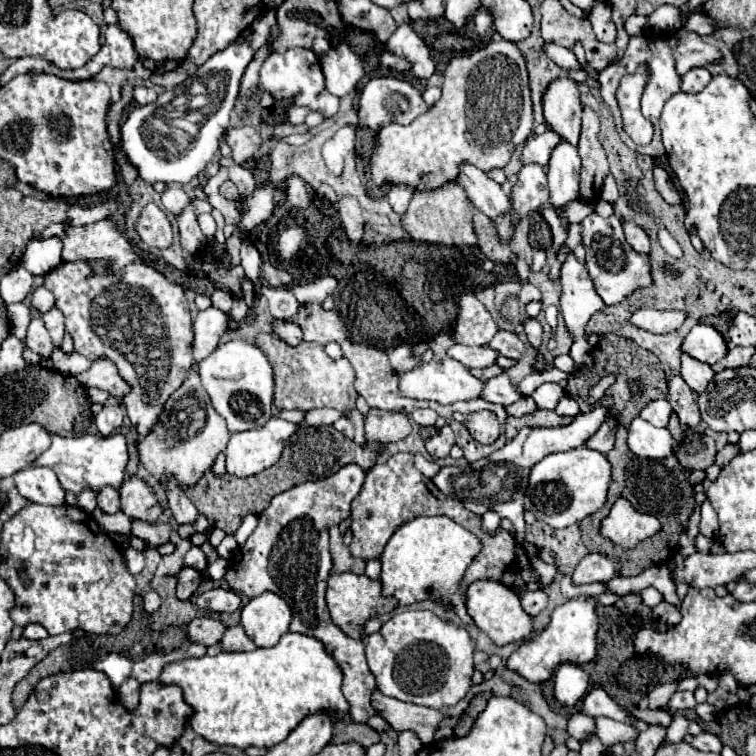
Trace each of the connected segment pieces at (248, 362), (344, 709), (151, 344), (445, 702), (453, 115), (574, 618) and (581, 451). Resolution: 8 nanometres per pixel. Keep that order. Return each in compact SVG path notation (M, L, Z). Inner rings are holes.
M246 340L224 342L208 358L198 362L198 366L202 384L212 400L212 406L226 420L230 432L244 432L262 426L272 416L272 366L256 344L250 344Z
M294 632L284 634L284 638L272 648L256 648L254 652L220 652L218 656L206 654L202 658L184 658L178 662L170 662L160 672L158 682L162 686L174 684L182 690L184 702L192 708L188 724L196 734L218 746L228 744L242 750L246 750L248 746L270 748L282 742L308 714L320 710L348 714L348 702L340 690L342 674L334 658L324 652L320 640Z
M62 262L56 270L44 276L44 286L54 294L56 308L60 308L66 318L66 332L70 332L74 338L74 350L84 354L88 360L106 356L118 366L120 376L130 386L130 394L120 398L120 402L138 434L148 436L164 412L166 400L176 388L182 386L194 364L194 332L184 290L172 290L172 282L168 282L158 270L144 264L132 264L128 270L124 270L122 278L112 278L112 274L104 274L102 266L96 266L96 274L92 274L84 262Z
M406 610L394 614L378 632L370 634L364 644L370 672L376 678L376 688L390 698L440 710L458 704L472 686L476 642L470 638L466 628L442 620L430 610Z
M492 42L470 56L454 58L446 66L442 98L408 126L390 122L376 134L376 146L366 170L370 188L404 184L418 192L432 192L456 182L460 164L472 164L482 172L504 168L512 152L532 134L532 100L526 62L510 42ZM470 84L470 118L466 112Z
M590 596L586 600L572 598L560 604L552 614L548 626L534 634L530 642L524 642L518 650L512 652L508 658L508 668L516 670L530 682L544 682L548 680L562 662L570 664L584 664L596 658L596 634L600 630L600 616L596 612L598 596Z
M580 446L562 454L550 454L538 462L530 472L530 484L524 498L524 508L538 520L552 528L566 528L578 524L586 516L600 510L606 502L608 484L612 480L612 468L604 454Z

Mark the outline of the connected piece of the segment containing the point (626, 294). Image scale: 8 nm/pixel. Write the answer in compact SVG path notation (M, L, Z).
M592 212L590 216L584 218L582 226L584 226L582 242L586 248L586 266L594 280L594 288L598 290L598 294L602 296L602 300L608 306L620 304L620 302L628 300L636 290L648 288L654 284L650 256L640 254L640 252L632 250L632 246L628 246L618 216L612 214L608 218L602 218L596 212Z

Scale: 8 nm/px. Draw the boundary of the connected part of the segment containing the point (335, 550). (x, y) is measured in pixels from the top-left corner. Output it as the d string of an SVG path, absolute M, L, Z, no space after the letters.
M338 526L330 528L330 554L332 554L332 574L336 572L354 572L354 574L362 574L366 562L362 558L354 558L350 554L350 548L344 546L342 542L342 534L338 530Z

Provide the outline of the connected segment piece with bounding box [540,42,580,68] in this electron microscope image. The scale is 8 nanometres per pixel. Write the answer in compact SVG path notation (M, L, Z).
M544 42L540 50L542 50L542 54L546 54L552 62L556 62L562 68L580 68L574 52L568 50L568 48L562 48L562 46L554 44L554 42Z

